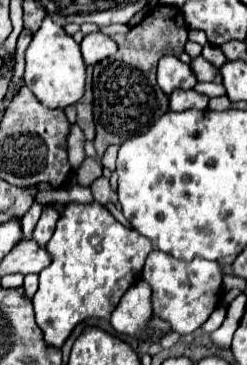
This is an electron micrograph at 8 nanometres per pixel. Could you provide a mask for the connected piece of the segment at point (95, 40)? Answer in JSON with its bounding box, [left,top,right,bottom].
[80,33,118,65]

